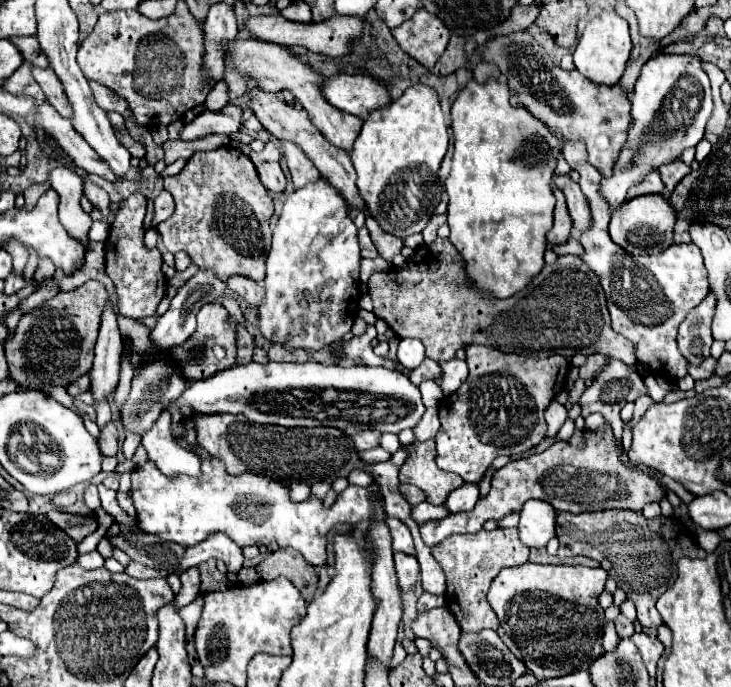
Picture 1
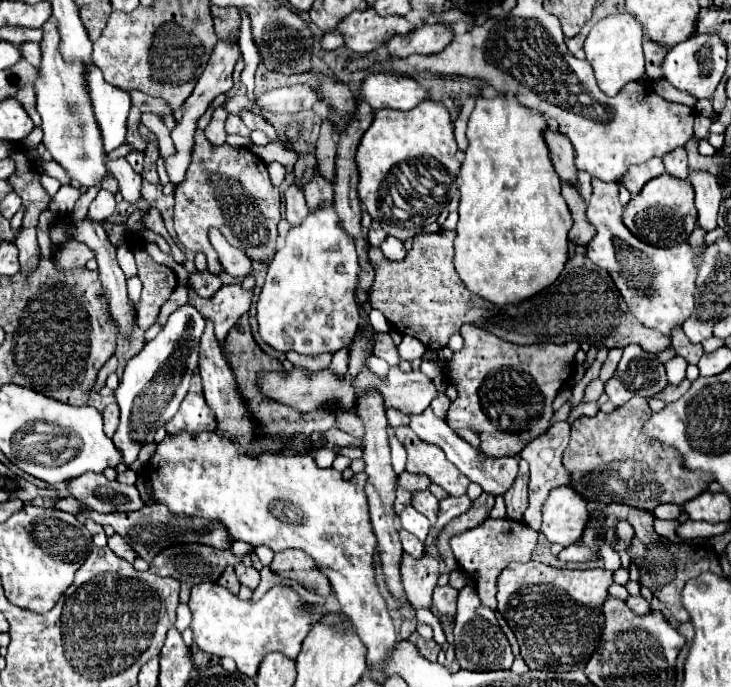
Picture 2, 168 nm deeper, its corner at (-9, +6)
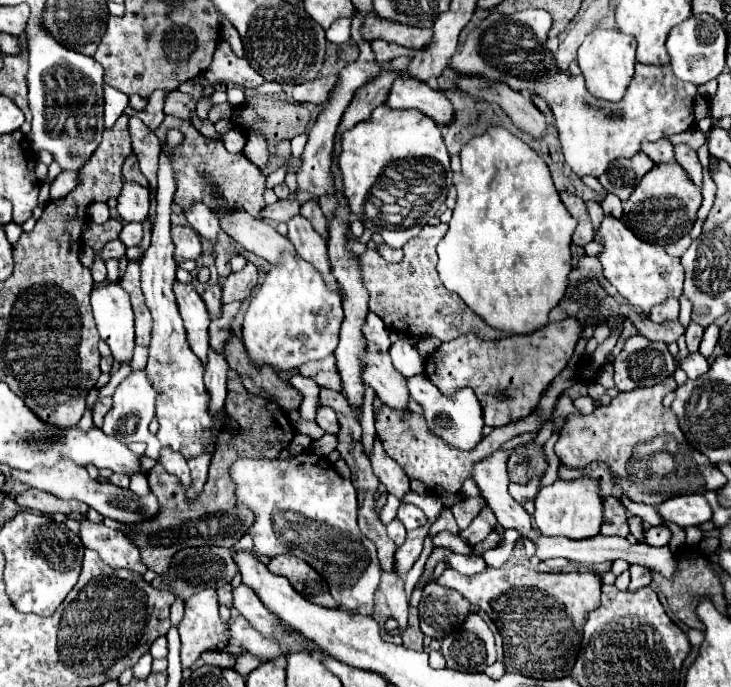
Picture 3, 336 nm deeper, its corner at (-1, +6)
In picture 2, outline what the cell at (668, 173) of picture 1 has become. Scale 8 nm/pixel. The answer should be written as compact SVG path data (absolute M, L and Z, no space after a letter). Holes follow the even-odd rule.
M676 148L662 156L662 162L666 166L666 172L674 178L686 178L688 176L688 158L684 148Z

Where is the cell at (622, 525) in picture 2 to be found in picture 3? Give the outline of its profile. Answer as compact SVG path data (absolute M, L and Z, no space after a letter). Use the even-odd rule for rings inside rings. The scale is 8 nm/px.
M608 498L604 502L604 526L600 528L604 536L628 536L628 522L626 522L626 508L616 500Z

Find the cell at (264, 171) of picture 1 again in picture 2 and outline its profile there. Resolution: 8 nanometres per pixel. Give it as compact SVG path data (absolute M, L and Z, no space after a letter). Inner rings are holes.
M290 186L286 190L286 220L292 224L292 226L298 226L304 222L304 218L308 216L308 206L306 206L306 200L304 200L304 194L302 190L298 190L296 186Z

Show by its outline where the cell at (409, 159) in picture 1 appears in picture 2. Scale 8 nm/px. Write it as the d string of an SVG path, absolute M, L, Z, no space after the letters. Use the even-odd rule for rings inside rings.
M436 100L420 102L416 108L408 112L400 112L400 110L378 110L376 112L374 122L362 136L358 144L358 152L356 152L356 164L358 164L358 174L360 174L358 196L364 204L364 210L372 216L376 224L382 226L382 230L388 236L394 236L404 242L416 236L418 232L422 232L424 226L434 224L440 212L448 206L450 202L448 192L460 170L460 162L454 158L458 146L456 146L452 130L454 126L452 126L448 110L444 108L442 102L436 102Z

